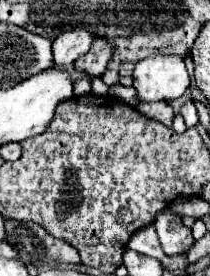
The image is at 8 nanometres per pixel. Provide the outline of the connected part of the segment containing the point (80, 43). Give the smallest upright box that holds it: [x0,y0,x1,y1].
[53,29,93,67]

